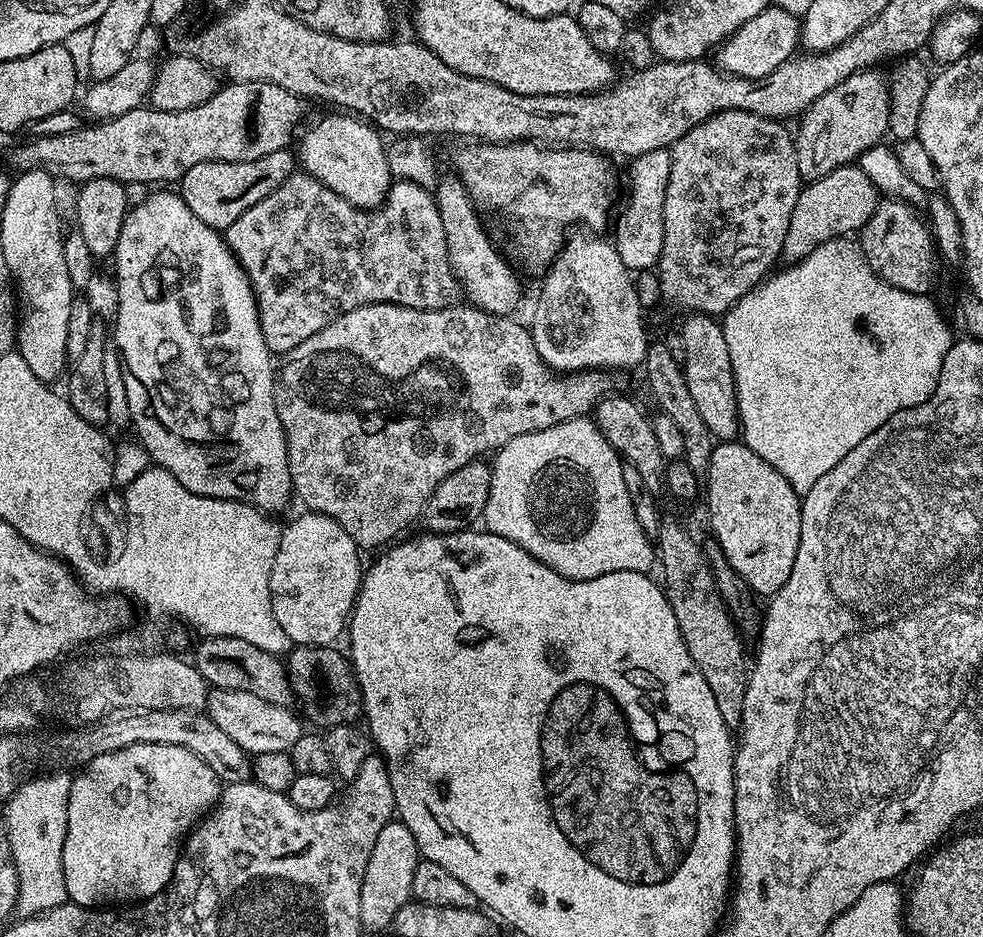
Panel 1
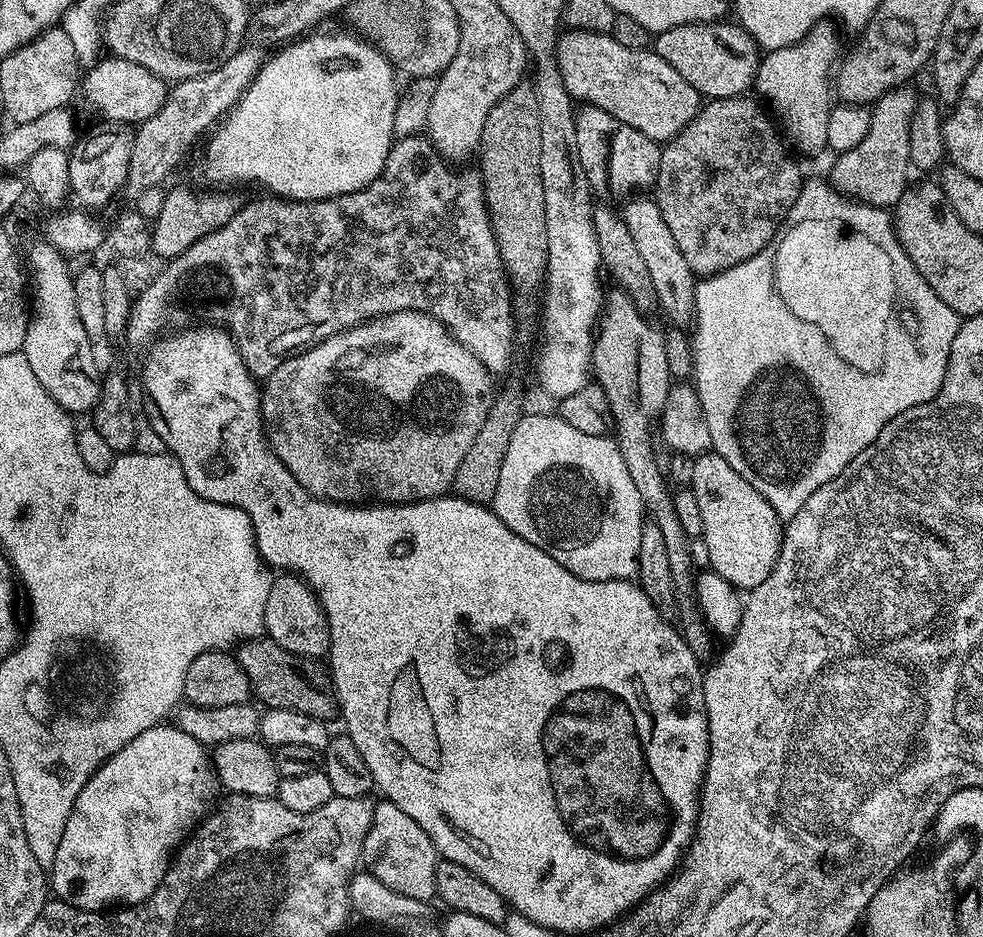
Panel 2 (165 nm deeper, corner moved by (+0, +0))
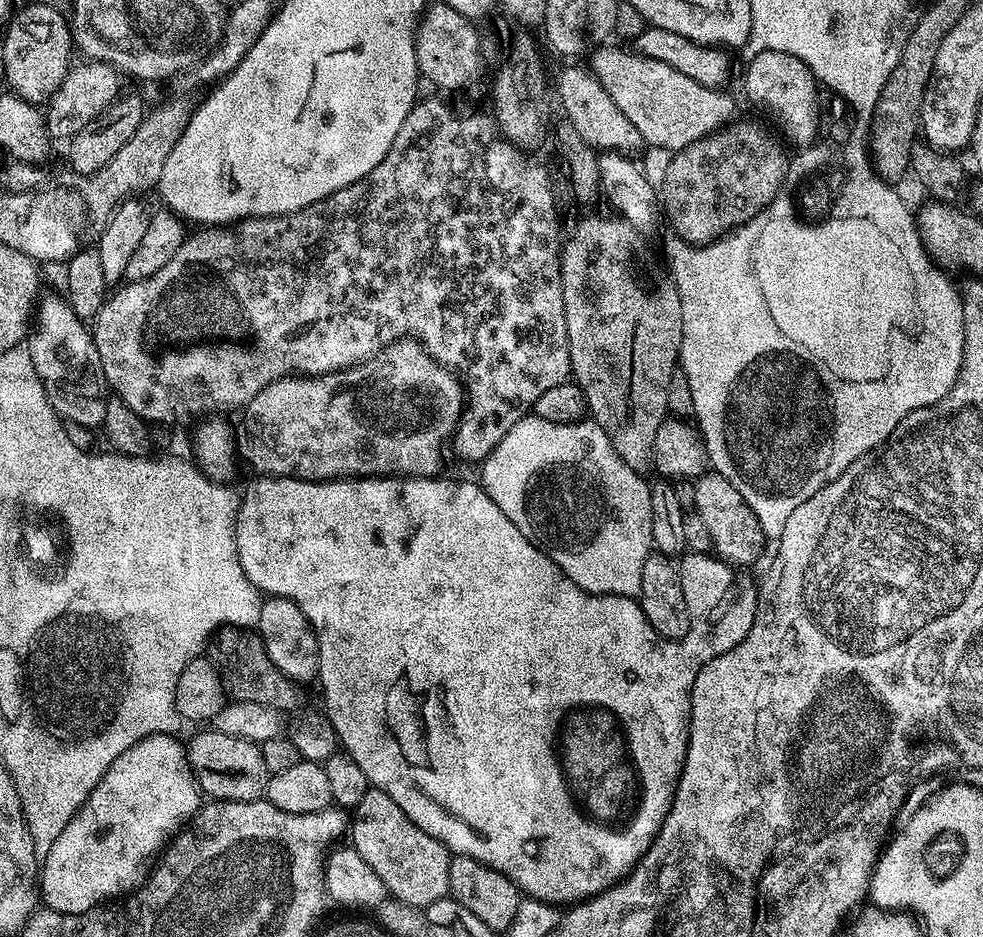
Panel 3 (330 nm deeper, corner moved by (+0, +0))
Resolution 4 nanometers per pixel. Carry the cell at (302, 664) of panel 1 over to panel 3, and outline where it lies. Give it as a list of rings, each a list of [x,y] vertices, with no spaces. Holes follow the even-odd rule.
[[[225,624],[223,628],[216,629],[207,645],[206,656],[219,670],[224,691],[232,700],[262,702],[281,710],[289,710],[300,700],[301,689],[281,674],[274,662],[270,662],[259,631]]]

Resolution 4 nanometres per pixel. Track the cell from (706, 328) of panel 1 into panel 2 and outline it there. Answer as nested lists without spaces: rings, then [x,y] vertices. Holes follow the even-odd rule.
[[[655,199],[629,201],[622,215],[630,235],[634,237],[634,243],[648,271],[650,279],[654,281],[654,291],[658,294],[660,312],[668,315],[673,325],[688,326],[693,323],[696,315],[696,286],[698,277],[692,273],[690,266],[686,266],[686,258],[682,258],[682,250],[678,250],[678,242],[667,228],[662,219],[662,210],[658,210]]]

